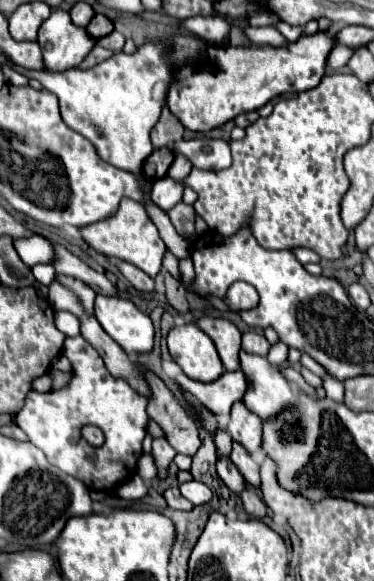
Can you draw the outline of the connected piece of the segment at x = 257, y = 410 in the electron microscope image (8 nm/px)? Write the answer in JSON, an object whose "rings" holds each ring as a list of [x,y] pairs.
{"rings":[[[240,350],[240,368],[248,376],[244,404],[260,418],[272,418],[286,406],[296,406],[296,394],[280,370],[266,358]]]}

